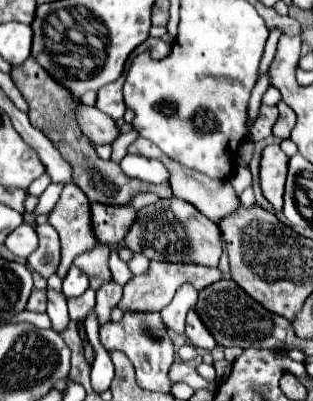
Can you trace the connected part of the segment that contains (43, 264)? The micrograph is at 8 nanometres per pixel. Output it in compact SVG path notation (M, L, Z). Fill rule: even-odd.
M49 223L37 225L37 235L39 235L39 247L27 257L27 265L41 277L49 279L57 271L61 261L59 235L55 233L53 227L49 227Z

